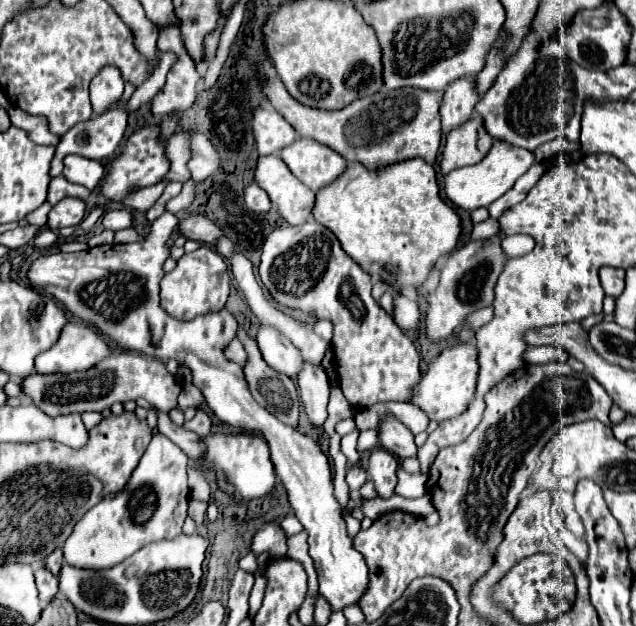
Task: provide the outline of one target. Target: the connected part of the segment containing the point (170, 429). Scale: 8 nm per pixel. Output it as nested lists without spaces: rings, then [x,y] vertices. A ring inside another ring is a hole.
[[[136,399],[136,405],[138,405],[138,407],[144,407],[144,409],[154,409],[154,413],[156,413],[156,417],[158,417],[158,431],[160,431],[162,435],[166,435],[170,441],[174,441],[192,461],[198,459],[198,455],[204,455],[204,445],[200,443],[200,437],[198,437],[196,433],[186,431],[186,429],[174,425],[174,423],[170,421],[168,413],[158,411],[156,407],[152,407],[152,405],[150,405],[148,401],[144,401],[144,399]]]

